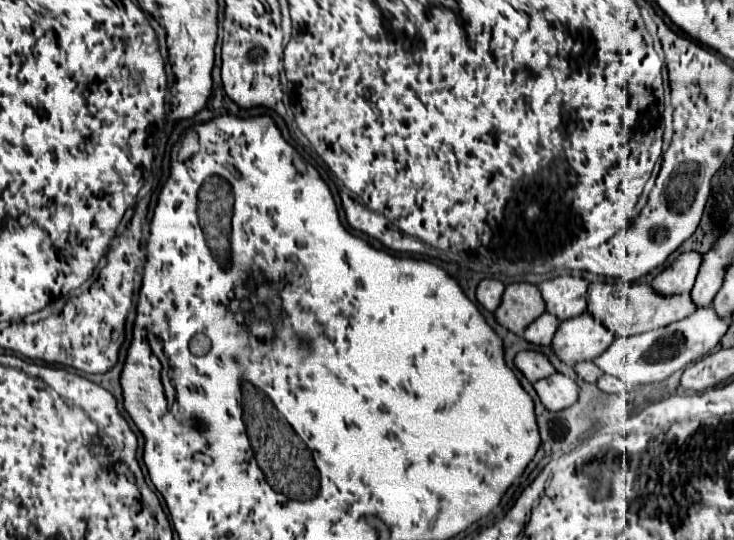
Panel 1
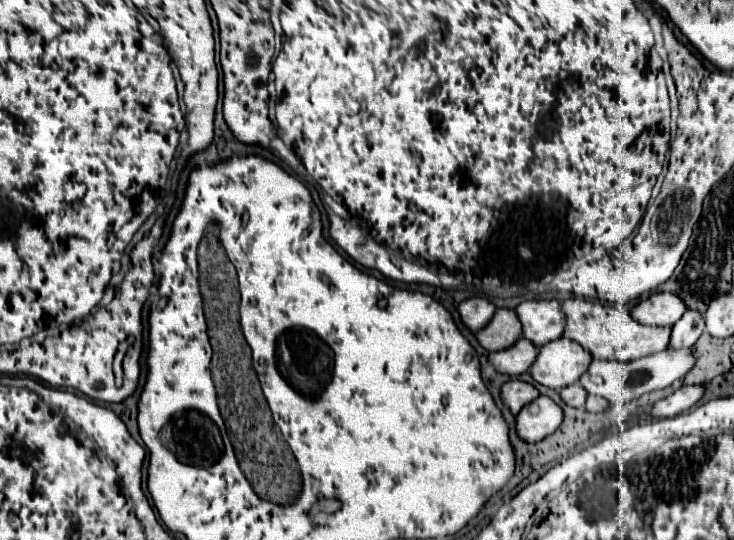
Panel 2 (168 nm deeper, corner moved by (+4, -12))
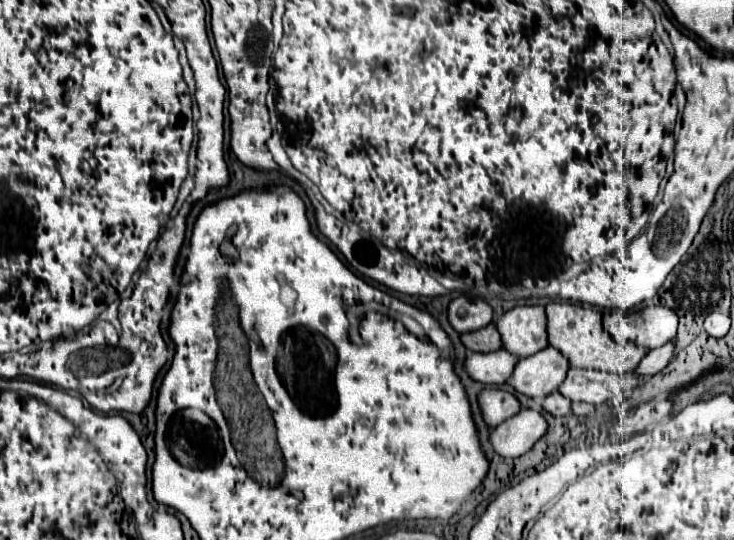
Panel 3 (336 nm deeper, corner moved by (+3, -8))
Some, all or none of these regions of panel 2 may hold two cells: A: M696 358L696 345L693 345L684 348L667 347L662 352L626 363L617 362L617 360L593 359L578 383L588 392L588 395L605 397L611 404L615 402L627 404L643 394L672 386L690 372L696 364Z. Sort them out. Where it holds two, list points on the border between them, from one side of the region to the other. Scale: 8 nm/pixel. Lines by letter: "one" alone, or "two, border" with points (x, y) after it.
A: one

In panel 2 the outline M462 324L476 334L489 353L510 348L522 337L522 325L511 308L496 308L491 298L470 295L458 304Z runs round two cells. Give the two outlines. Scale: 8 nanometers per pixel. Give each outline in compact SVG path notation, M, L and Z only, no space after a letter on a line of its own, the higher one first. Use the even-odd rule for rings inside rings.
M470 295L458 304L462 324L474 333L485 328L495 315L496 307L491 298Z
M496 308L492 320L475 333L478 343L489 353L510 348L522 337L522 325L511 308Z

